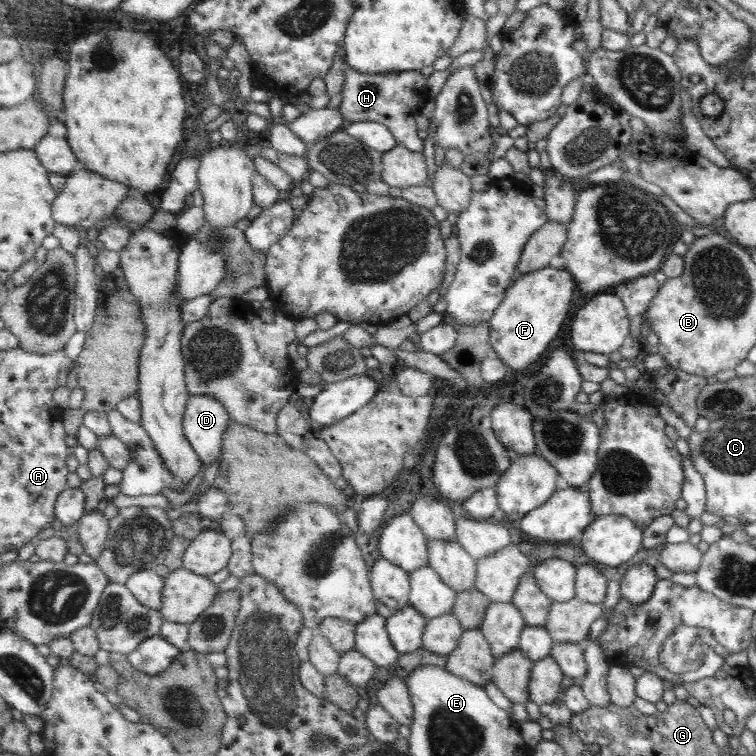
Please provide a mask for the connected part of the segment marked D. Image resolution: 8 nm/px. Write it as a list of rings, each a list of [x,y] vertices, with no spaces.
[[[208,394],[190,397],[184,416],[184,431],[204,467],[211,466],[222,455],[224,434],[231,421],[232,415],[223,402]]]

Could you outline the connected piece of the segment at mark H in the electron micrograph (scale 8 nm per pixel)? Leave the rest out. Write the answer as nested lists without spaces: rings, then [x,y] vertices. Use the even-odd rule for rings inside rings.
[[[345,58],[345,86],[343,86],[342,101],[338,109],[348,123],[380,122],[392,130],[399,144],[409,147],[409,150],[423,152],[423,138],[419,138],[417,114],[423,99],[430,93],[428,78],[419,70],[403,73],[363,74],[349,66]]]

